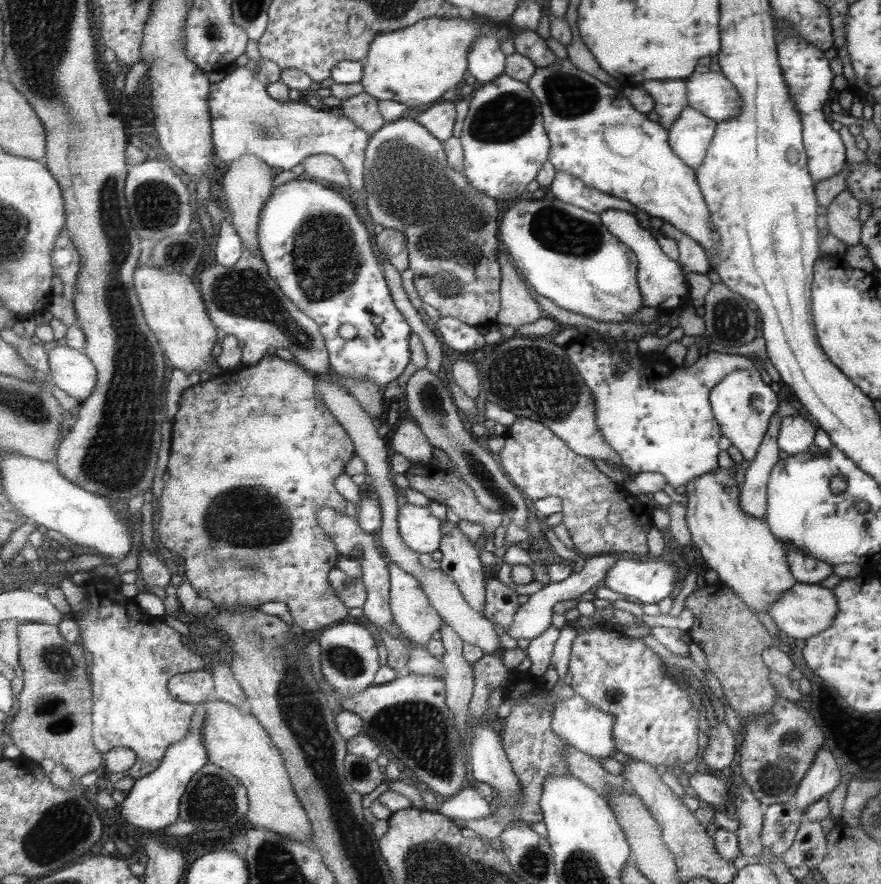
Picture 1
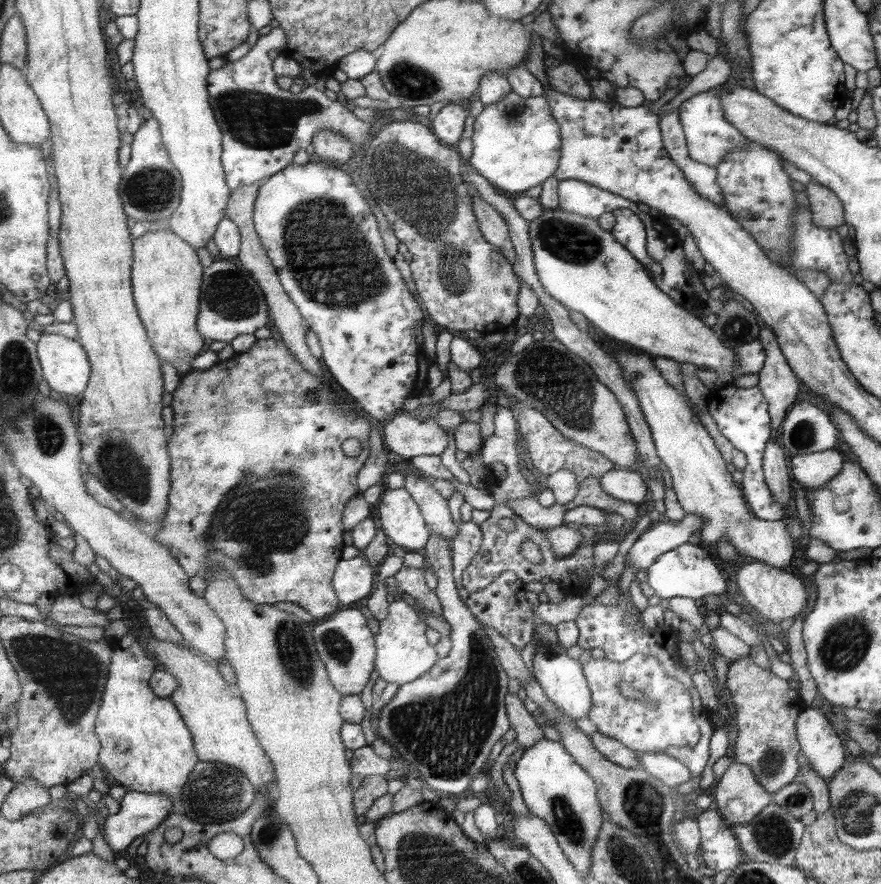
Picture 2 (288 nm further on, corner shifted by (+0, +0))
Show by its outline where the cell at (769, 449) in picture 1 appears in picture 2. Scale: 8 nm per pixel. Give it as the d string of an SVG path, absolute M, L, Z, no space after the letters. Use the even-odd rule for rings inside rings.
M769 328L759 330L759 344L765 348L765 366L757 374L759 388L769 404L769 418L773 418L773 428L777 430L783 424L787 410L791 410L797 400L799 378L789 368L787 358L781 356L777 340Z

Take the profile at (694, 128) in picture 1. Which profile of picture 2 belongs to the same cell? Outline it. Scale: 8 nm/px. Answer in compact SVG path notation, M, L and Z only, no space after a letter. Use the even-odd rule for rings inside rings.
M719 88L715 90L707 90L703 94L697 94L689 100L685 100L679 106L679 114L681 114L681 126L687 138L687 150L689 156L693 160L697 160L699 164L707 164L707 166L717 166L725 154L729 154L733 148L739 148L743 144L747 144L749 140L725 118L723 110L721 110L721 102L719 102Z

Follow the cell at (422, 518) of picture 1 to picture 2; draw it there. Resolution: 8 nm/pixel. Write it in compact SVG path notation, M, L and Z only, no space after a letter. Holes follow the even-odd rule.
M407 488L387 490L379 512L381 524L393 544L405 548L407 552L425 552L433 532L429 530L421 506Z

